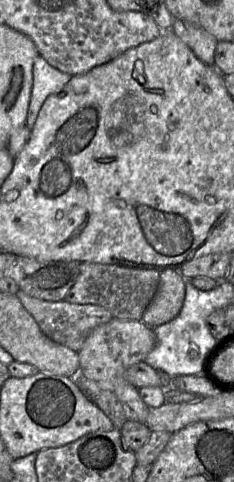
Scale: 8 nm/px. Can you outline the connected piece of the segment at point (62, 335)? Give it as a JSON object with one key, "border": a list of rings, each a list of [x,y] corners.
{"border":[[[21,290],[16,296],[25,310],[34,318],[41,331],[54,342],[79,352],[90,332],[113,316],[105,308],[92,304],[73,304],[64,300],[52,302],[31,297]]]}

